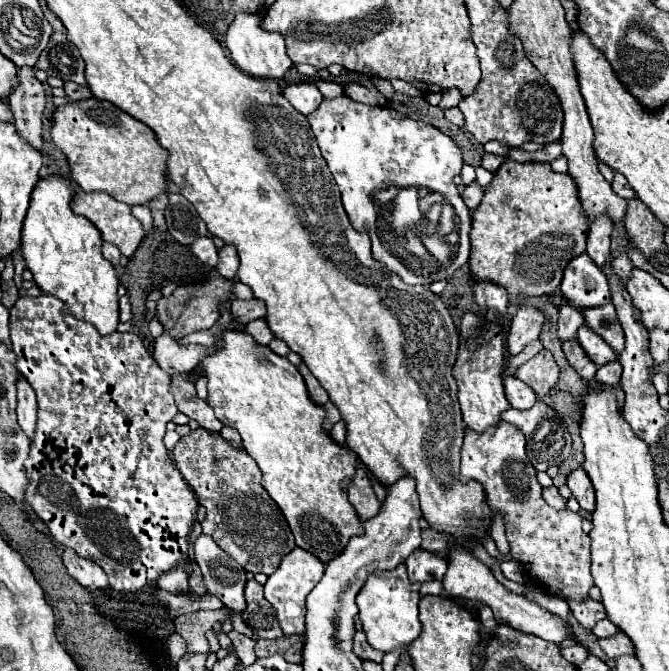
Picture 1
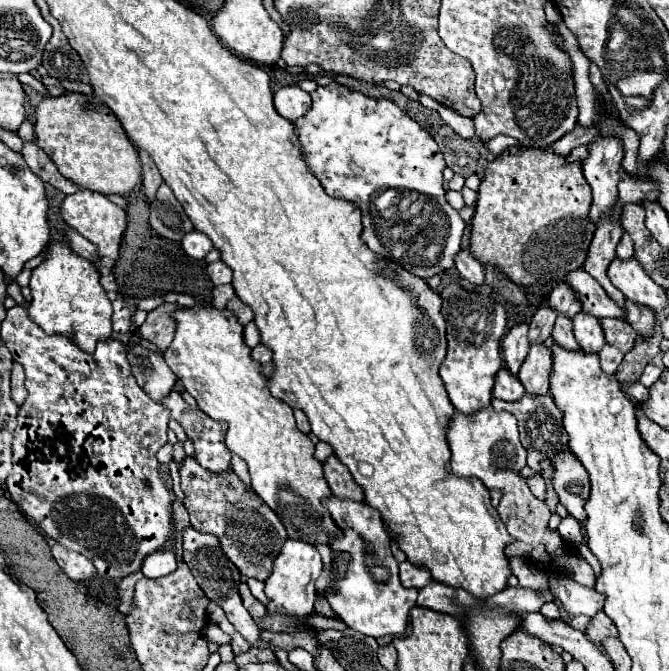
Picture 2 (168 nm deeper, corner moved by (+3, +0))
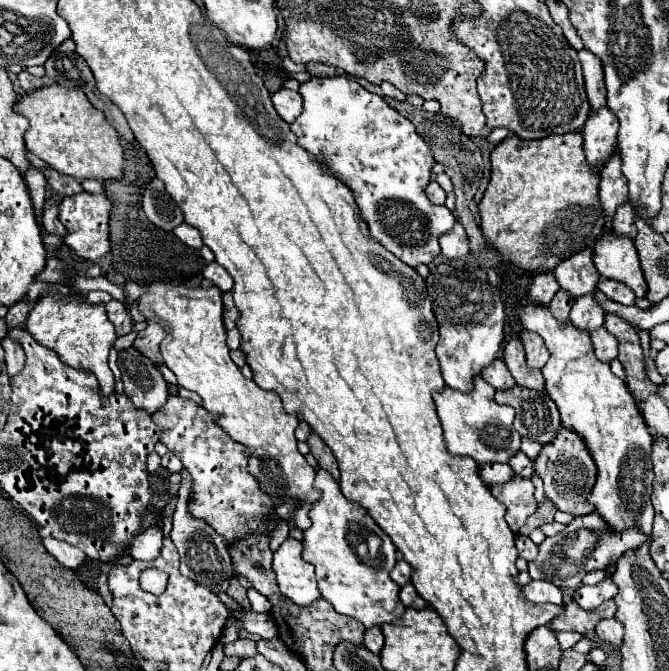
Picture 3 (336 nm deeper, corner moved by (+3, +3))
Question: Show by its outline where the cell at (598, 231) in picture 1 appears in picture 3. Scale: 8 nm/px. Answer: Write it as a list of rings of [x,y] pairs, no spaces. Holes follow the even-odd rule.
[[[601,107],[591,113],[591,117],[583,127],[587,161],[605,163],[615,153],[617,129],[619,129],[619,121],[609,107]]]

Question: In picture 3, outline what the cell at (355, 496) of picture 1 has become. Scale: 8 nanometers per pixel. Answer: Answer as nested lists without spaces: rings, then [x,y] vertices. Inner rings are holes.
[[[311,431],[309,439],[307,439],[307,445],[309,445],[313,457],[319,461],[319,467],[327,469],[335,479],[339,479],[339,473],[337,473],[337,471],[339,471],[339,467],[337,467],[337,459],[335,459],[333,451],[327,447],[327,443],[325,443],[315,431]]]

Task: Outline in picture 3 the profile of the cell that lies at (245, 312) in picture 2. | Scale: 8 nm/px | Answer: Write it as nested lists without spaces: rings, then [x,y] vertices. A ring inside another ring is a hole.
[[[231,291],[223,293],[223,325],[225,329],[233,329],[235,327],[235,321],[239,317],[239,311],[235,309],[235,303],[233,303],[233,297],[231,297]]]

